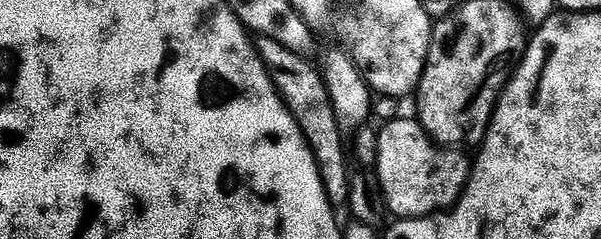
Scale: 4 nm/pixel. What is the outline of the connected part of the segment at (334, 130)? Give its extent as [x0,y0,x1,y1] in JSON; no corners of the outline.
[255,37,351,208]

